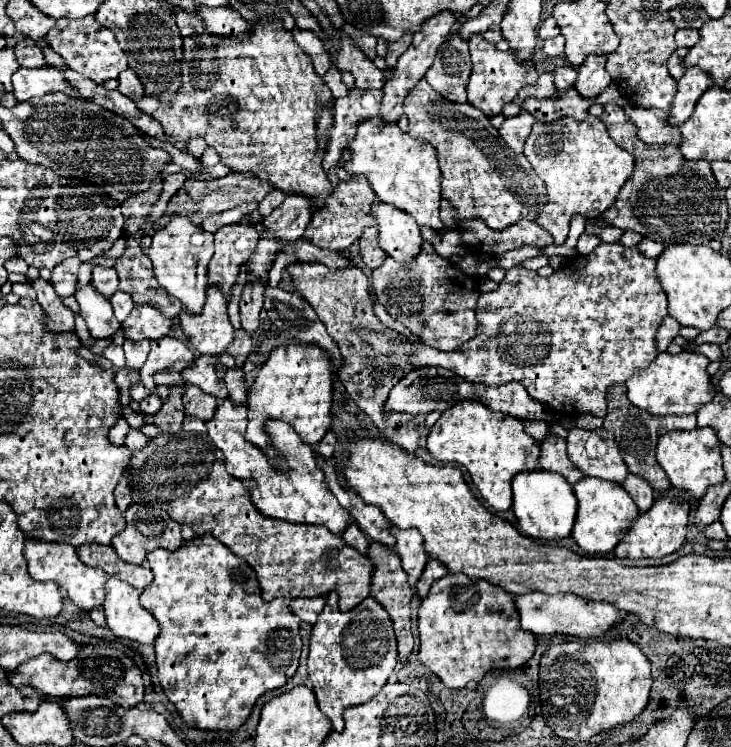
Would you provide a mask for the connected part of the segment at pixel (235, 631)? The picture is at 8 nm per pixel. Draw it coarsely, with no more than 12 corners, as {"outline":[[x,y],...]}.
{"outline":[[204,533],[154,549],[160,685],[236,731],[296,671],[300,619]]}

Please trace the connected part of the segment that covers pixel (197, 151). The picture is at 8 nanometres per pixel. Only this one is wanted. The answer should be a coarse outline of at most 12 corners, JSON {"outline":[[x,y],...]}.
{"outline":[[202,137],[188,143],[188,153],[202,157],[208,149],[208,143]]}

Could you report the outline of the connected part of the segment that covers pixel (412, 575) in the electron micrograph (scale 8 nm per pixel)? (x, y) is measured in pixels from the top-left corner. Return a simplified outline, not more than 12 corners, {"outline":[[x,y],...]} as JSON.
{"outline":[[390,527],[410,585],[428,561],[416,529]]}

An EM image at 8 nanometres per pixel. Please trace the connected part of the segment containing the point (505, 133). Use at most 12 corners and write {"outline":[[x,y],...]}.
{"outline":[[530,113],[508,117],[500,137],[514,153],[524,151],[536,119]]}

